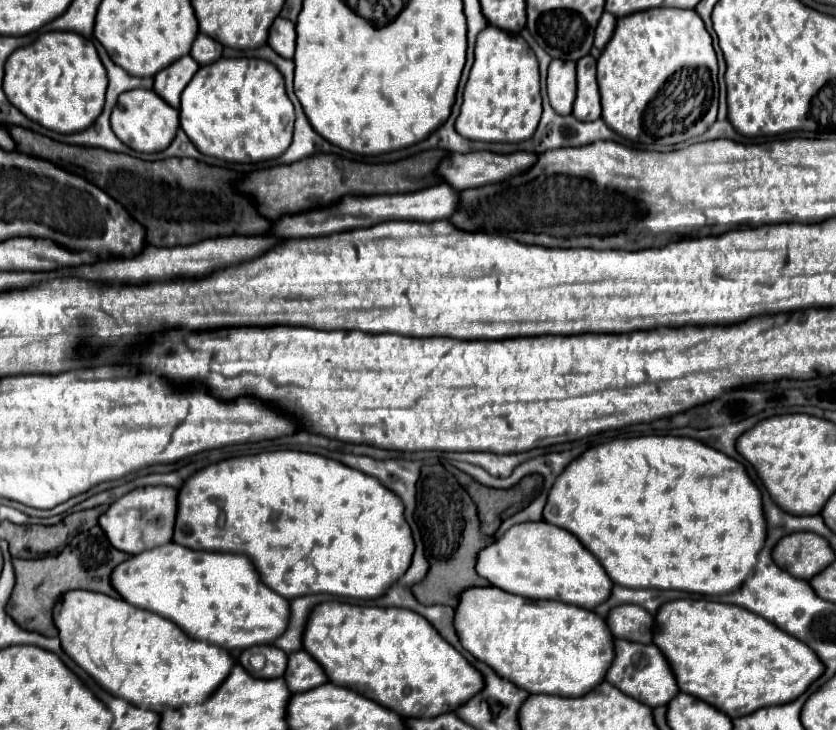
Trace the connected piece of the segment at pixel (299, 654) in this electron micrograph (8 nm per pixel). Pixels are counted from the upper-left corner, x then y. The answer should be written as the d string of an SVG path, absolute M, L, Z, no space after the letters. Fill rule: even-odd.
M295 651L289 655L289 665L283 679L287 681L291 693L303 693L315 689L317 685L323 685L327 681L327 675L307 651Z

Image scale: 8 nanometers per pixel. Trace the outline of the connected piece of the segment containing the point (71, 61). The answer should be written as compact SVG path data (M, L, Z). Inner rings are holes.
M49 31L49 33L41 33L31 45L11 53L5 65L3 89L7 99L31 121L57 133L77 133L87 129L103 111L105 91L107 91L107 73L97 55L95 45L89 39L71 31Z

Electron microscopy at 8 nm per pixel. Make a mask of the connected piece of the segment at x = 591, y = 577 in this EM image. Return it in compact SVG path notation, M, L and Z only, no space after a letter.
M545 521L519 523L507 529L497 541L479 551L475 571L507 593L527 599L555 599L583 609L595 609L609 597L613 587L601 563L575 535Z

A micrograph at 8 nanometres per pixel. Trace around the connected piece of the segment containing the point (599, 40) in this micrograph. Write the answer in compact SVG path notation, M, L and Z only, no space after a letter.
M603 13L601 21L599 21L597 29L595 29L595 47L597 49L603 49L607 45L607 41L613 35L613 29L615 29L615 15Z

